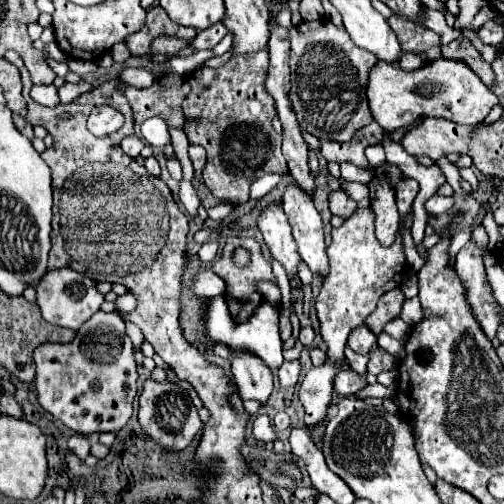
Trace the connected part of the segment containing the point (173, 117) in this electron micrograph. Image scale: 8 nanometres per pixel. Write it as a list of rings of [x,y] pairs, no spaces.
[[[162,72],[150,88],[124,86],[122,94],[128,98],[134,112],[134,120],[142,124],[152,116],[160,116],[170,128],[182,128],[180,104],[186,98],[190,86],[182,74]]]

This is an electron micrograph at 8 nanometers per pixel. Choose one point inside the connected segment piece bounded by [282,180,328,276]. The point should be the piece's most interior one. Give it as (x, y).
(306, 223)

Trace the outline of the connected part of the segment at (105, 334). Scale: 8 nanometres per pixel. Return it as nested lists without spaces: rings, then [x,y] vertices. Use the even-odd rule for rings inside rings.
[[[96,312],[84,326],[76,332],[76,338],[70,344],[40,344],[34,350],[36,362],[36,394],[44,410],[58,418],[76,434],[94,434],[94,432],[118,432],[132,416],[132,402],[136,396],[138,364],[132,354],[132,340],[126,336],[124,322],[116,312]]]

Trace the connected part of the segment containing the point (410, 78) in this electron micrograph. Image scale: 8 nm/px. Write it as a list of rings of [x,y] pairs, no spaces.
[[[448,58],[426,62],[414,72],[404,72],[398,66],[388,66],[388,62],[376,60],[376,66],[372,66],[372,74],[368,76],[366,96],[372,118],[388,132],[414,122],[422,114],[442,116],[456,124],[480,124],[498,104],[498,98],[464,62]]]

